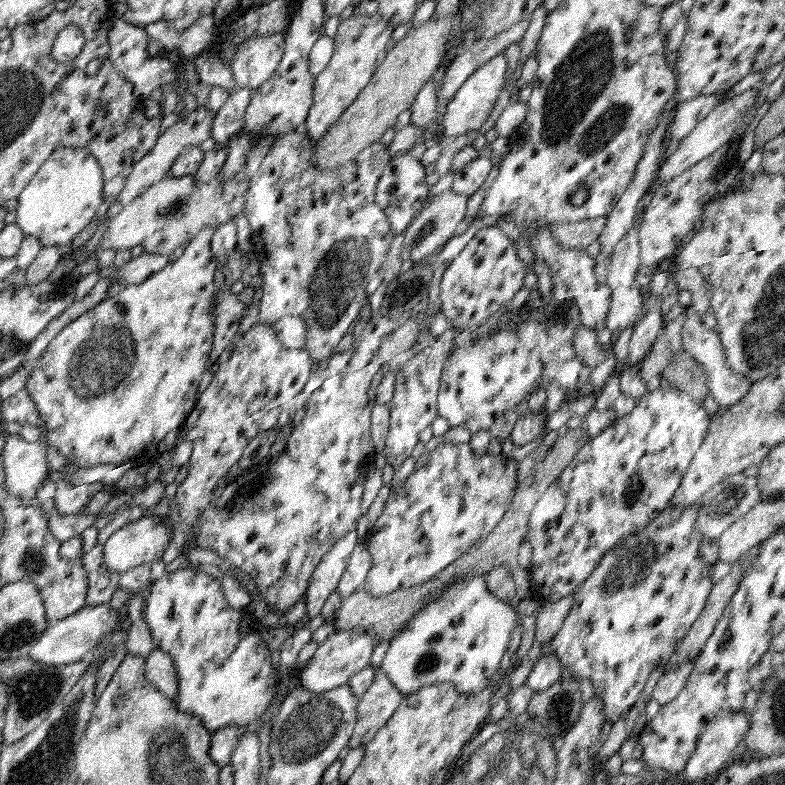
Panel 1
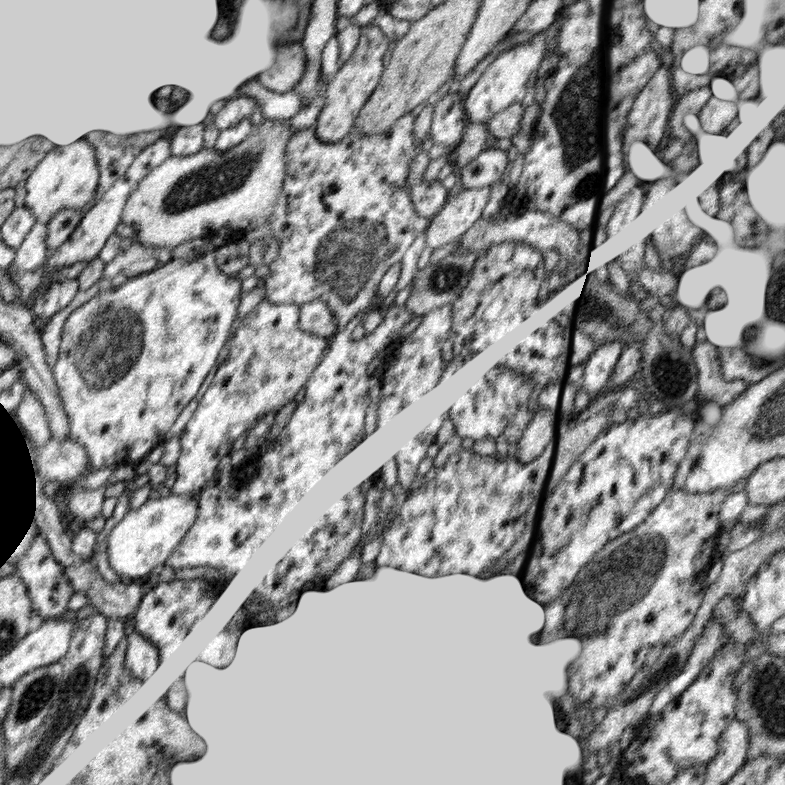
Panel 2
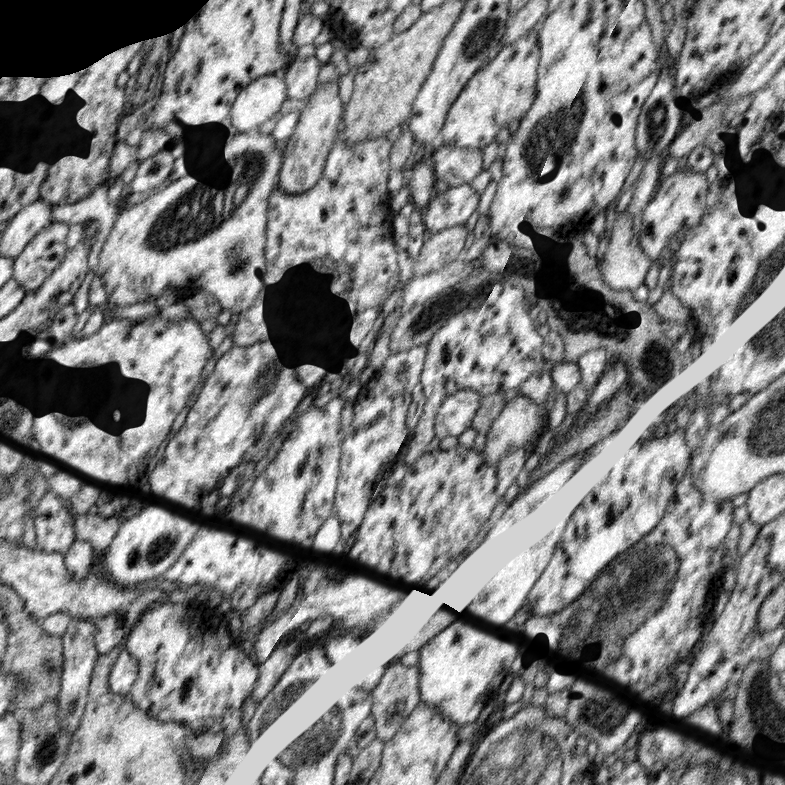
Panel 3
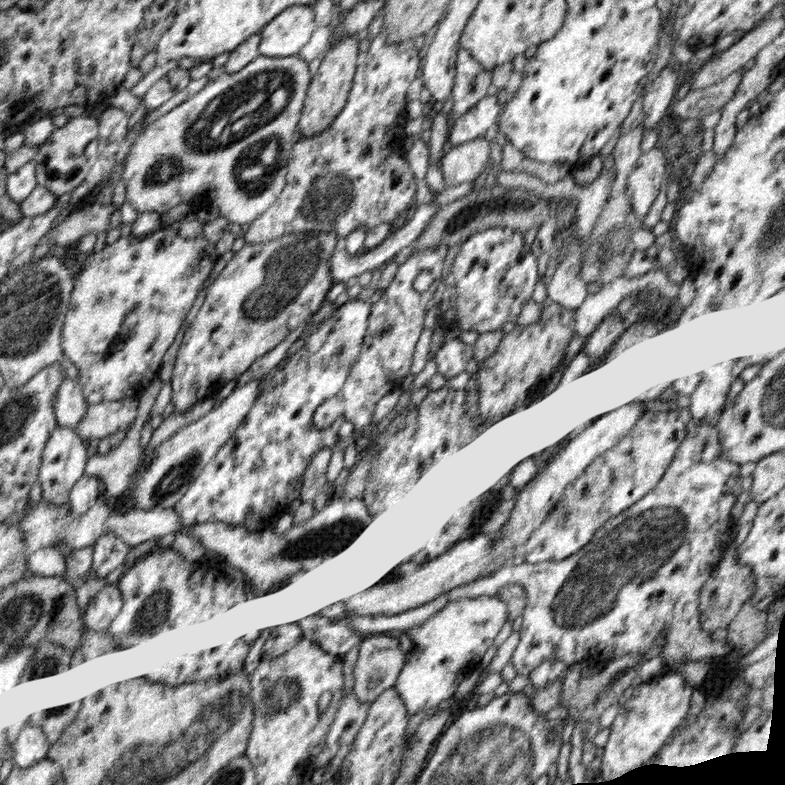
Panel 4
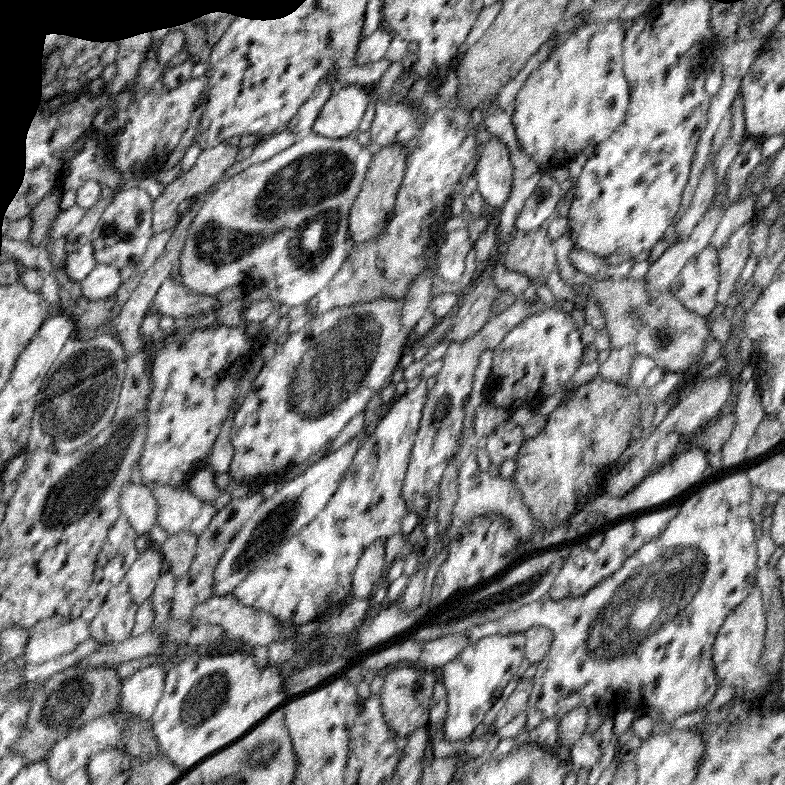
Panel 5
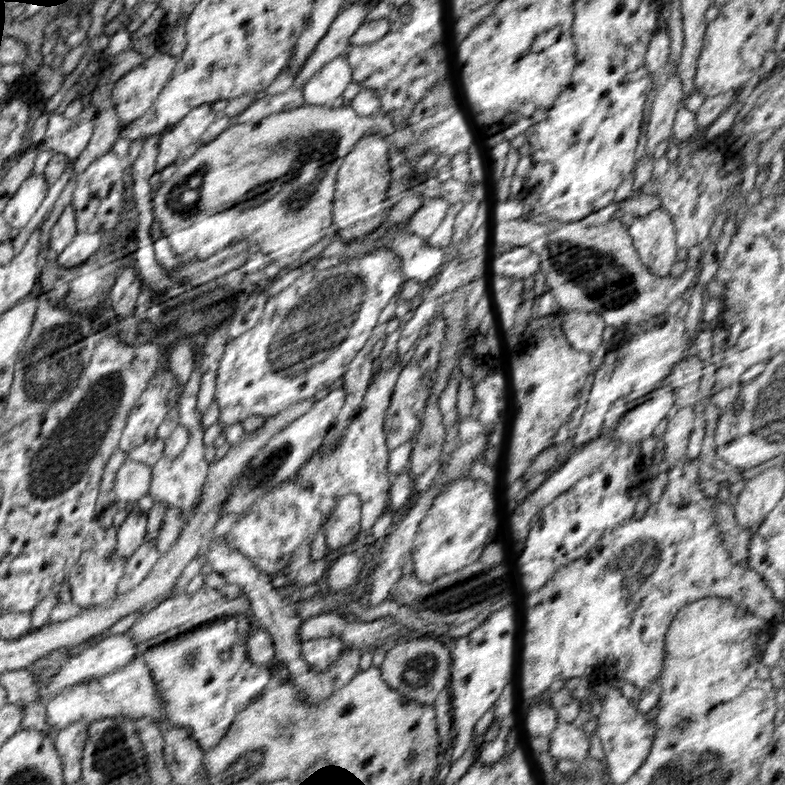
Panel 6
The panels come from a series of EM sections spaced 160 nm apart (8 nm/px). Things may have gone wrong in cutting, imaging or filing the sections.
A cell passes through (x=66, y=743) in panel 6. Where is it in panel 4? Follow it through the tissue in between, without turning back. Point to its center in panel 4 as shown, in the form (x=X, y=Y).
(x=31, y=747)

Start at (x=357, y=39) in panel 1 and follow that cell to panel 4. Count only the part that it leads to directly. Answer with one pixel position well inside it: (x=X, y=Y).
(x=329, y=91)

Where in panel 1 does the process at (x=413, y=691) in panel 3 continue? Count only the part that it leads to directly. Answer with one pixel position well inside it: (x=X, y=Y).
(x=377, y=706)

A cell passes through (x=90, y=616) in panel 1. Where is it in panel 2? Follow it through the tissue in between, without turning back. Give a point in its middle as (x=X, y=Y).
(x=49, y=644)

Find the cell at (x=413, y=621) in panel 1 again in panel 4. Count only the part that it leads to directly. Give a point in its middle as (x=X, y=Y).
(x=448, y=648)

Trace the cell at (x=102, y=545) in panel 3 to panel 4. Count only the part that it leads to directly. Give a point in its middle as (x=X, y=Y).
(x=115, y=470)

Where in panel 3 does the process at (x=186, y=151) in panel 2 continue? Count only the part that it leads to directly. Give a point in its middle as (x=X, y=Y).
(x=153, y=171)

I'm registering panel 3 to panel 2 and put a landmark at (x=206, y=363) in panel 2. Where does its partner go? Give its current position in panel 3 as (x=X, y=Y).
(x=176, y=413)

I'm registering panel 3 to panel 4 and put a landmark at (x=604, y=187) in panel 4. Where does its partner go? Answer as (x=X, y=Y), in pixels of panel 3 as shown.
(x=607, y=242)

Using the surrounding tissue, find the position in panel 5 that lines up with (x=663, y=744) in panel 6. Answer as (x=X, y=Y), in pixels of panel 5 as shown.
(x=694, y=770)

